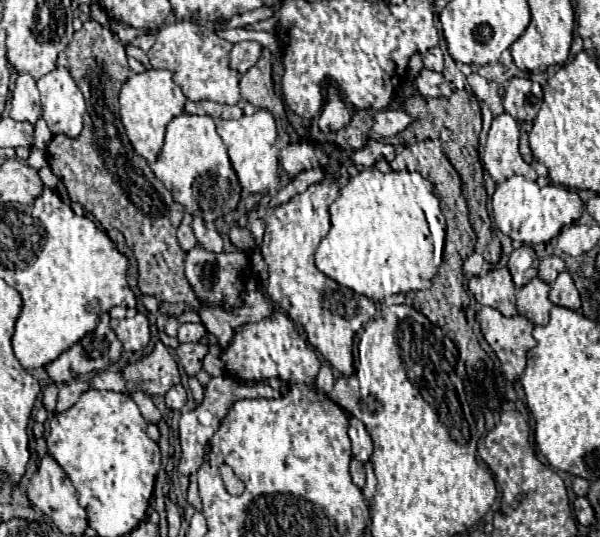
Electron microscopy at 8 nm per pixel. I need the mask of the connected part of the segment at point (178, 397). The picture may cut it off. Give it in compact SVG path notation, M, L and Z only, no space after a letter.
M174 385L168 393L166 393L166 407L170 409L182 409L186 403L186 391L182 385Z

